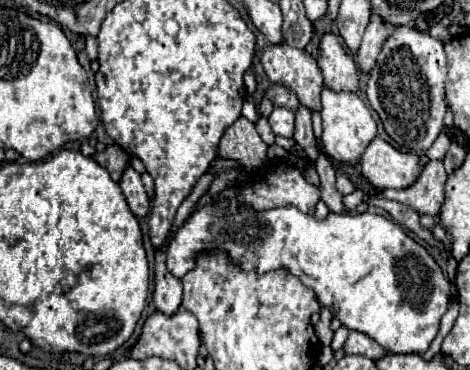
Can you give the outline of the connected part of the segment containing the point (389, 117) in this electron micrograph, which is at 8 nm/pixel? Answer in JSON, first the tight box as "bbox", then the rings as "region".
{"bbox":[368,27,446,151],"region":[[[396,27],[394,33],[384,41],[384,47],[376,59],[376,65],[370,71],[368,81],[368,101],[372,109],[380,115],[386,133],[408,151],[426,151],[434,139],[444,129],[444,113],[446,113],[446,97],[444,97],[444,83],[446,83],[446,53],[440,39],[434,39],[428,31],[418,31],[412,27]]]}

